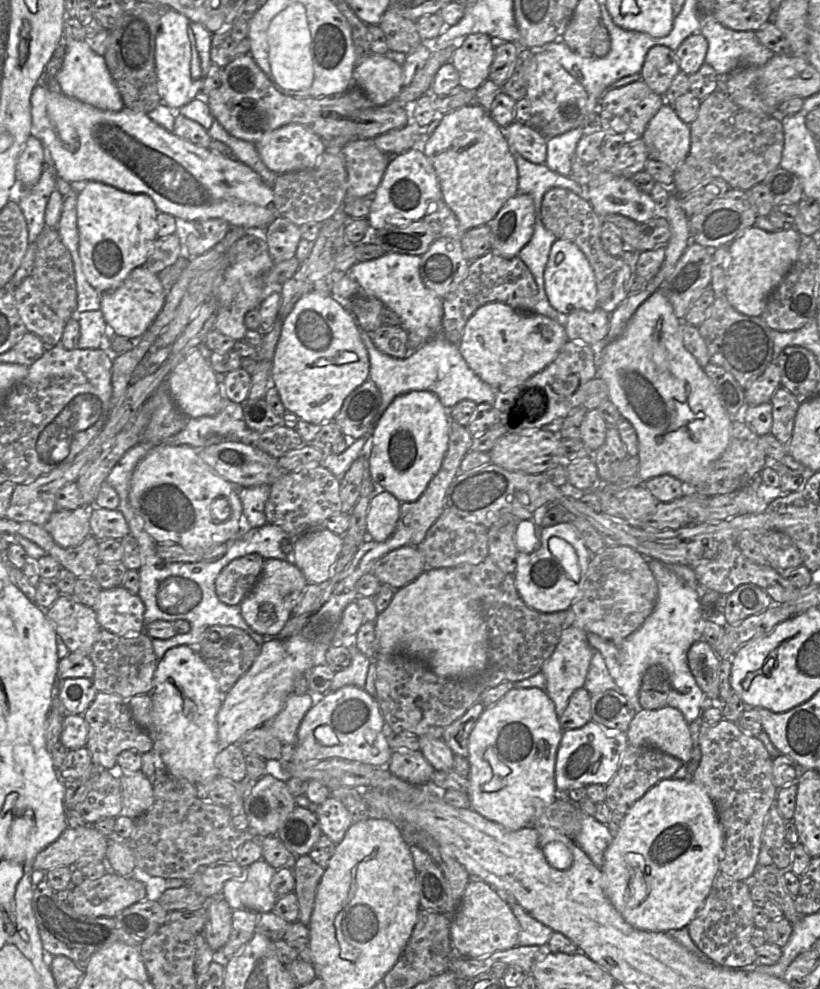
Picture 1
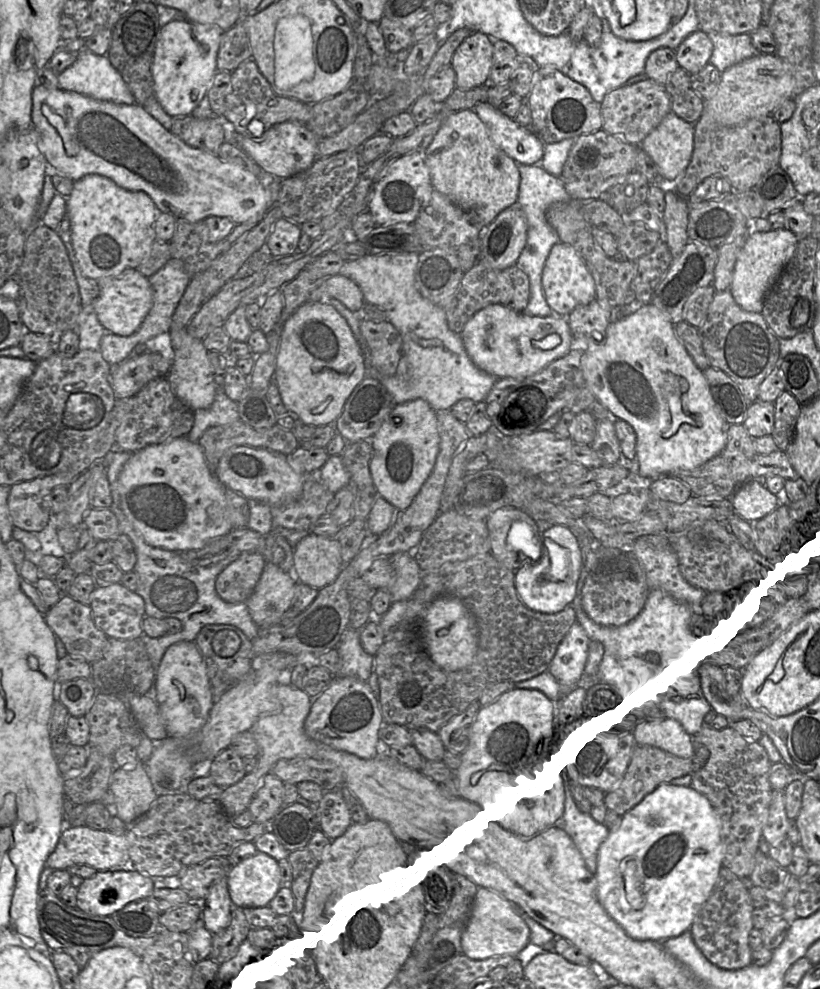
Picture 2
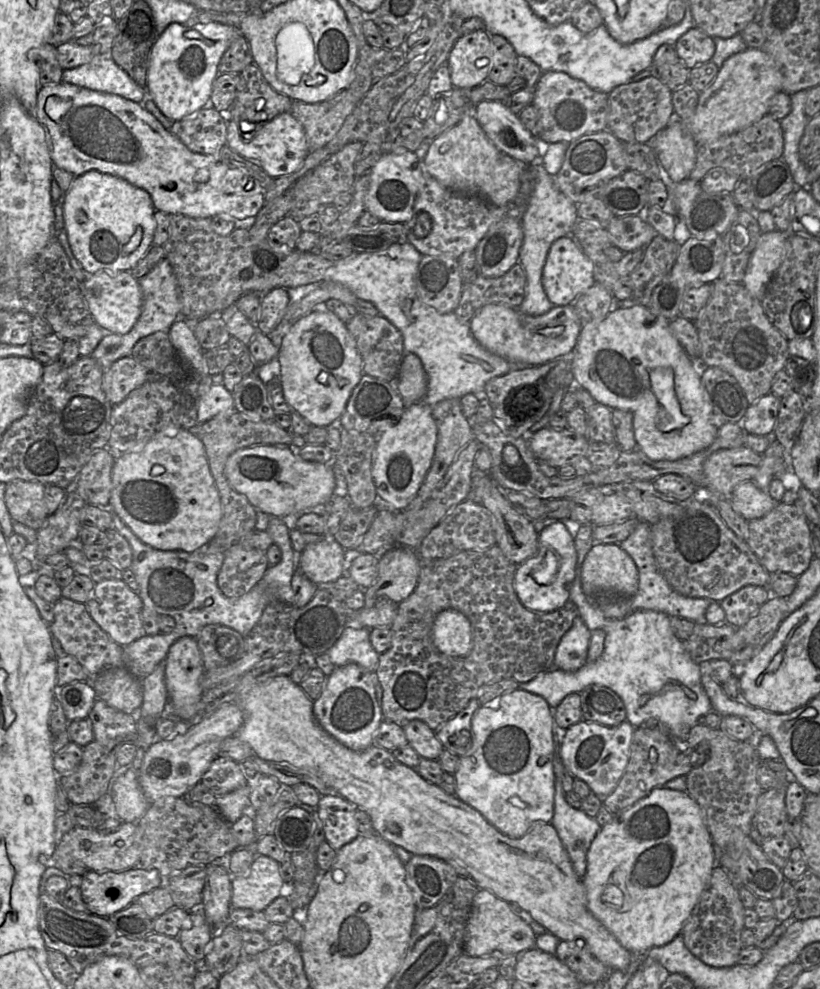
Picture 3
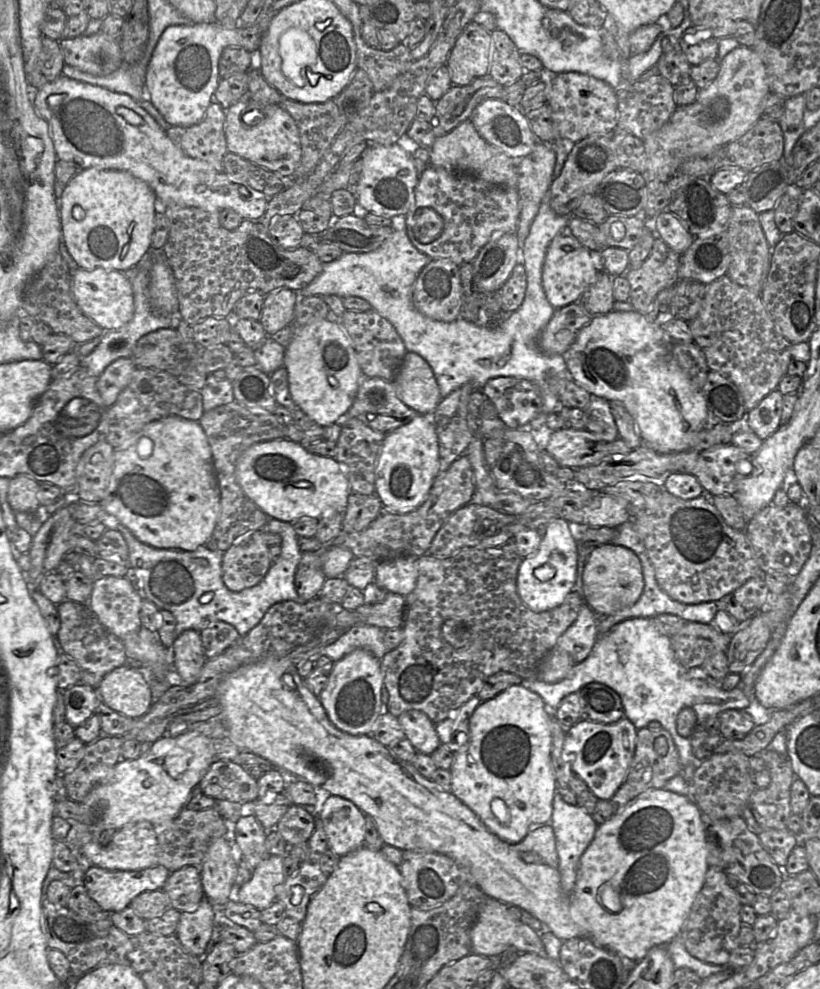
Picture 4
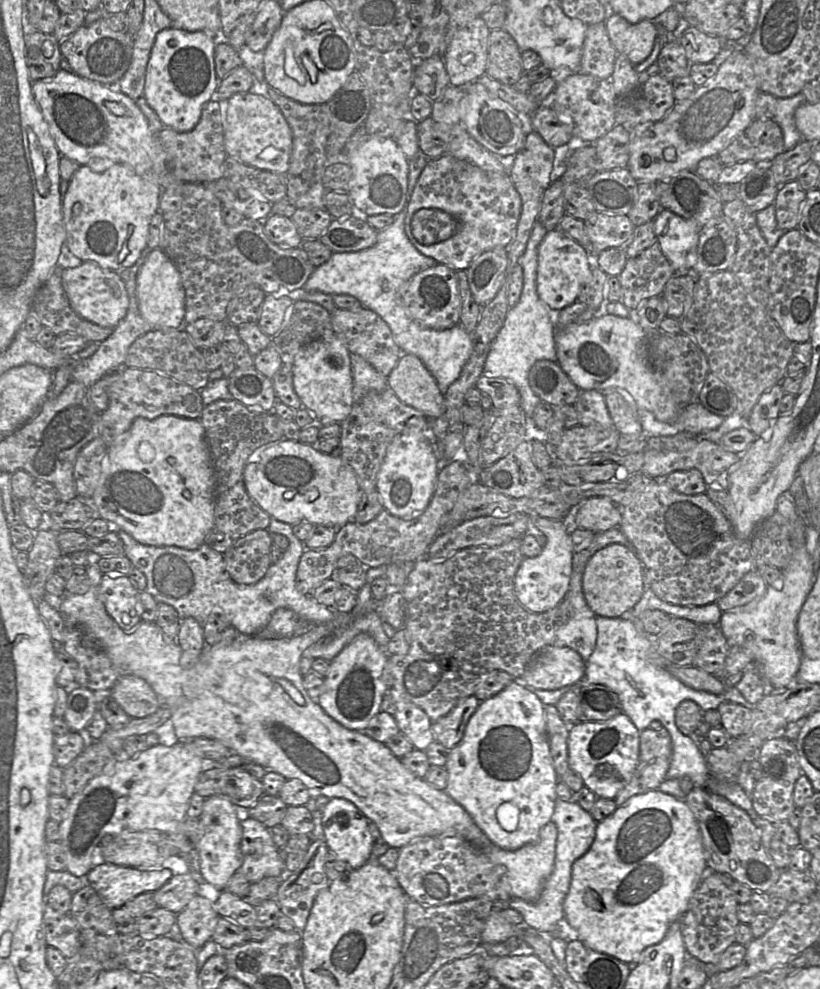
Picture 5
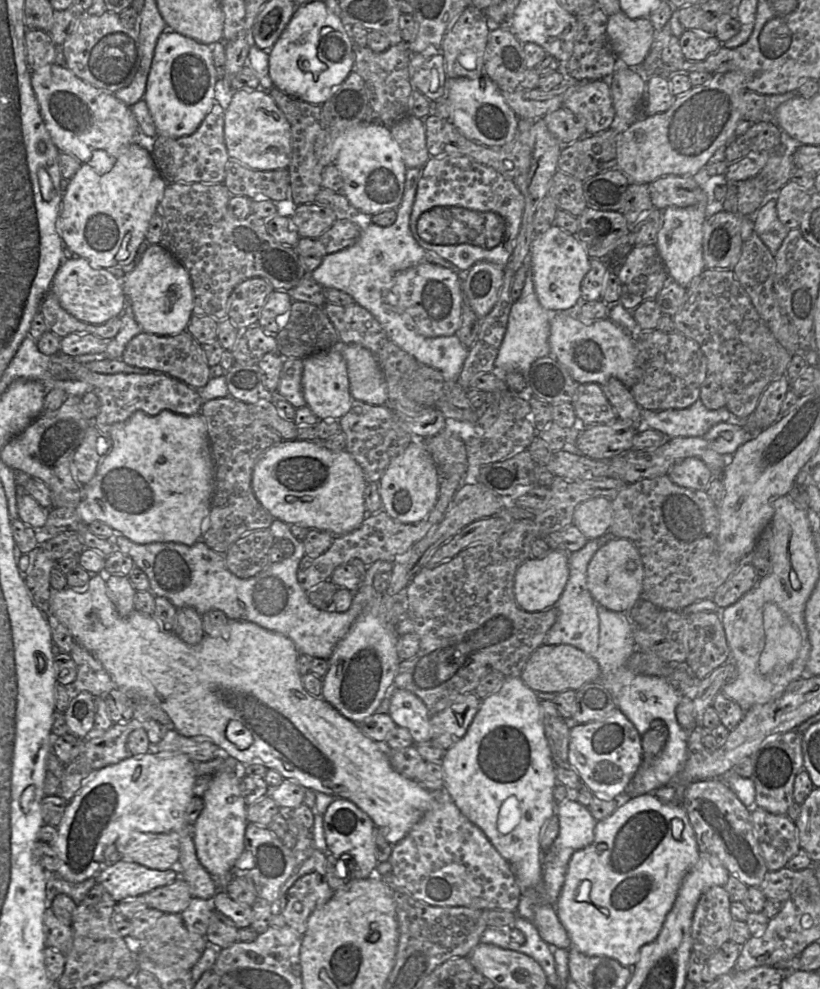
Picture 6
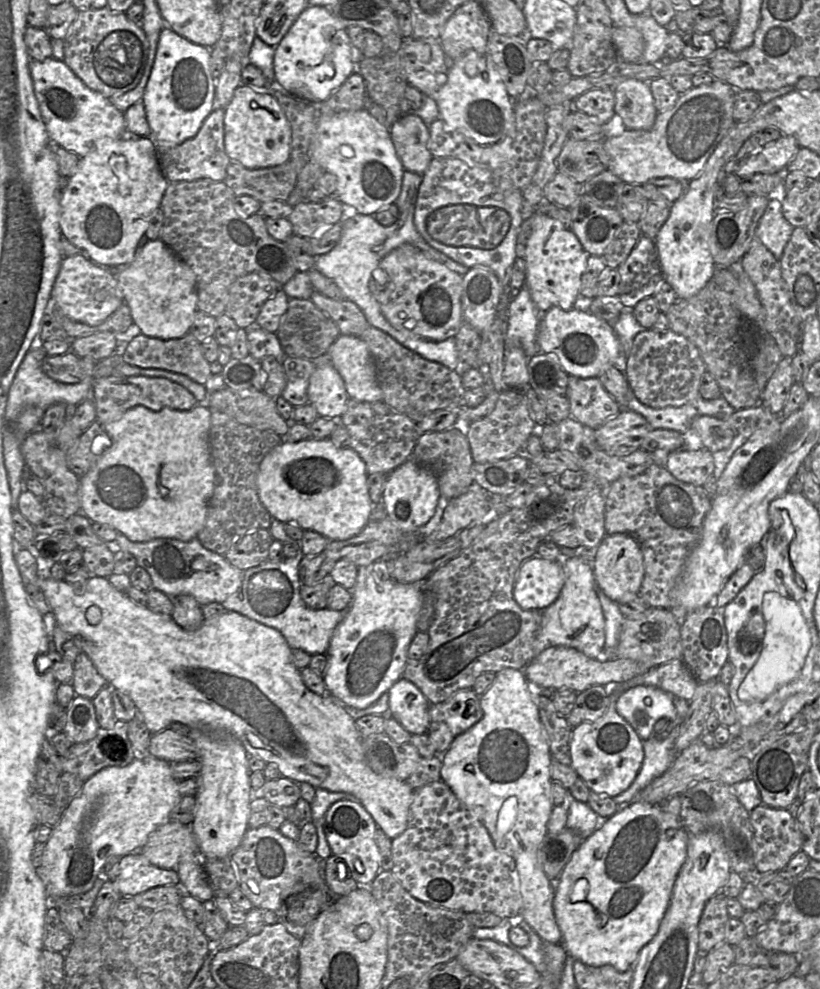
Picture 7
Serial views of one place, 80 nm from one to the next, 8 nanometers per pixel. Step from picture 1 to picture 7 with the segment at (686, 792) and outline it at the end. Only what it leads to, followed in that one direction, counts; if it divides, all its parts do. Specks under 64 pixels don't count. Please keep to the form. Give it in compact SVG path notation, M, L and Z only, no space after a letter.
M640 800L622 806L573 852L555 881L553 911L567 954L590 966L609 964L619 972L633 969L640 950L656 935L668 909L678 873L687 857L689 832L675 816Z

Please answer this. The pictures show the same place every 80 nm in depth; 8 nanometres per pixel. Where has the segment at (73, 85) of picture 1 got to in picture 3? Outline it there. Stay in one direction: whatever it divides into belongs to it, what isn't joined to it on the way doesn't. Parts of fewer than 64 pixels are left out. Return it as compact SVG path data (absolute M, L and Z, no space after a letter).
M110 54L97 55L87 64L63 70L62 82L119 95L136 103L148 97L146 88L139 86L114 62Z

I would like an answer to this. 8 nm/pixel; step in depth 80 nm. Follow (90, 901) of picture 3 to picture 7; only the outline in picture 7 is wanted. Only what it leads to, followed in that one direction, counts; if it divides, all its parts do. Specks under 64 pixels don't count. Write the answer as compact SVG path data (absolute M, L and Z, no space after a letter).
M140 851L121 858L112 879L122 896L133 897L151 888L180 885L176 869L163 869L152 865Z

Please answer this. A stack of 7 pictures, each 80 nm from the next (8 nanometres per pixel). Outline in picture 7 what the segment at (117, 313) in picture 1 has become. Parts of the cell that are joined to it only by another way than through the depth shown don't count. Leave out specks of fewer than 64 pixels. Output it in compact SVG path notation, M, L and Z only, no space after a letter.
M86 254L63 258L51 293L52 307L76 322L98 326L123 303L124 296L118 280L108 269L92 262Z

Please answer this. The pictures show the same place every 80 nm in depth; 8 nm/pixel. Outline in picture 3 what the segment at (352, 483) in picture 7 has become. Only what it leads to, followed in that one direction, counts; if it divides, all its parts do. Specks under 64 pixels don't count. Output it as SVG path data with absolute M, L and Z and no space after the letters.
M258 445L236 450L227 459L224 474L230 486L236 492L246 496L257 511L294 525L297 518L304 513L317 513L322 516L323 506L334 495L336 485L330 464L306 461L291 446Z

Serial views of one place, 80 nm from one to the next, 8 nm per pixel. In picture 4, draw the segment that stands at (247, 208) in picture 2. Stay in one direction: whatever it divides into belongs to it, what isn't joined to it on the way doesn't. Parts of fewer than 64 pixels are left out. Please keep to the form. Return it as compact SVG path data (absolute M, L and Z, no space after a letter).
M62 74L33 93L33 104L39 116L48 124L57 159L73 163L79 170L95 167L103 170L127 171L152 188L159 206L178 204L186 207L198 207L206 211L231 209L244 220L252 221L260 220L266 211L268 199L262 192L249 187L247 190L254 199L243 199L239 188L248 186L245 179L226 172L219 172L209 163L187 156L167 136L156 120L142 108L140 103L127 94L112 92Z

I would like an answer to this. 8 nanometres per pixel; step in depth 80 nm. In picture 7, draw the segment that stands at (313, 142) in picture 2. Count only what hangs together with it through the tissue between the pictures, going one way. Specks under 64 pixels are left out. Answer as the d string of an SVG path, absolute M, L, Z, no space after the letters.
M240 85L224 109L224 146L231 161L247 169L281 165L290 159L291 126L270 89Z

